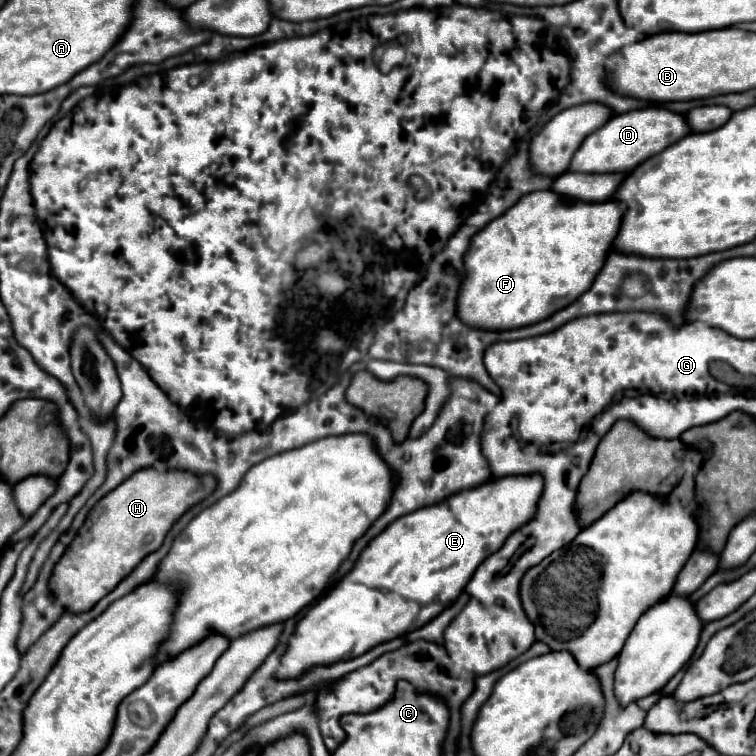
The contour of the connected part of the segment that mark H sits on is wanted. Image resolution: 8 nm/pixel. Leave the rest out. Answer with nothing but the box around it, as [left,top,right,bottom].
[50,467,218,613]

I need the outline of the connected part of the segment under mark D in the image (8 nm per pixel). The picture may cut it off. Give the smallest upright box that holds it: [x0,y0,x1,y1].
[570,107,690,173]

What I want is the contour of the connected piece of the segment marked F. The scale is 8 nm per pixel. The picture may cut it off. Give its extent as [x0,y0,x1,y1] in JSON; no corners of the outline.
[460,189,624,329]

